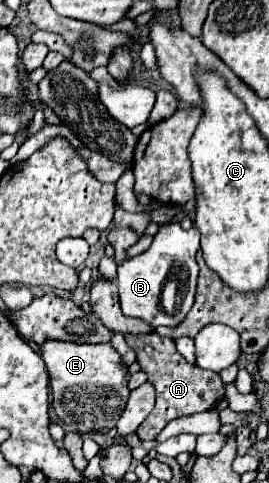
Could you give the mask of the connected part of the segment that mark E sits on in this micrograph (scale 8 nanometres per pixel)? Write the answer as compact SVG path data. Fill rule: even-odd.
M44 341L38 353L46 361L52 381L52 407L58 419L80 435L108 433L116 427L128 399L128 367L112 345Z

